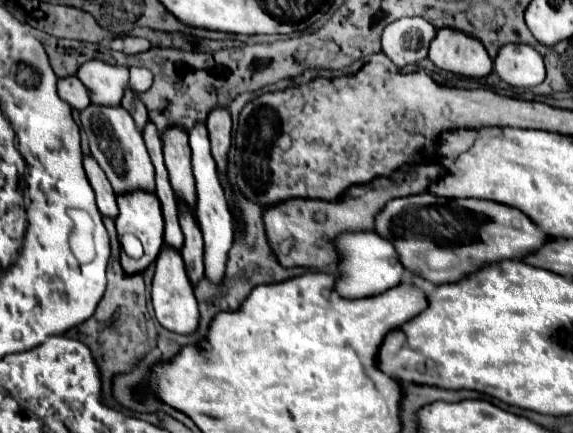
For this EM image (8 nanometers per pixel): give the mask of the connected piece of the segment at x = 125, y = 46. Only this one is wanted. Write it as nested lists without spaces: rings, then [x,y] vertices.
[[[119,36],[111,40],[111,48],[123,54],[139,54],[139,52],[149,50],[151,42],[145,38],[135,38],[135,36]]]

